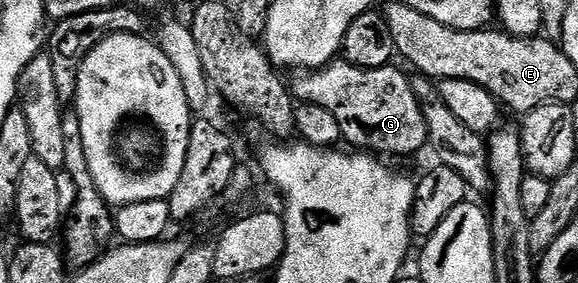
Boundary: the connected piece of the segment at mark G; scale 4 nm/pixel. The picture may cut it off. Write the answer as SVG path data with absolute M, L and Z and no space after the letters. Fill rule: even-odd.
M336 58L331 61L330 64L326 64L322 68L307 70L296 76L299 77L297 77L295 81L292 79L289 84L292 97L300 104L312 104L313 106L321 106L323 109L329 110L329 114L333 114L333 118L337 118L337 122L341 122L343 140L346 141L346 143L351 143L352 146L355 147L355 150L366 150L368 153L382 154L384 157L387 157L411 156L414 152L419 152L422 148L424 150L428 147L425 118L421 112L418 98L414 96L408 74L406 75L403 72L398 72L398 70L395 69L395 66L388 66L386 68L358 68L357 66L347 63L347 61L342 58Z

